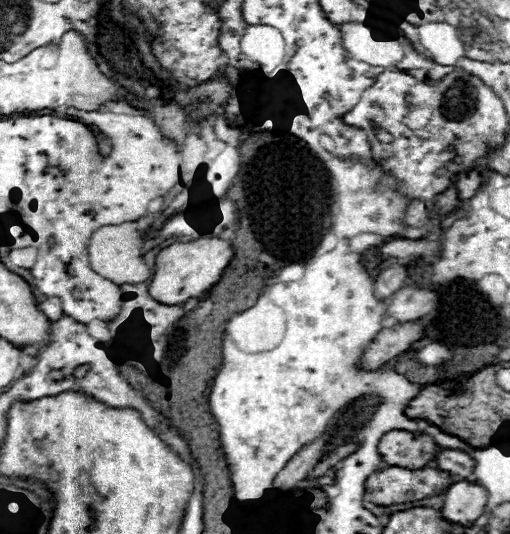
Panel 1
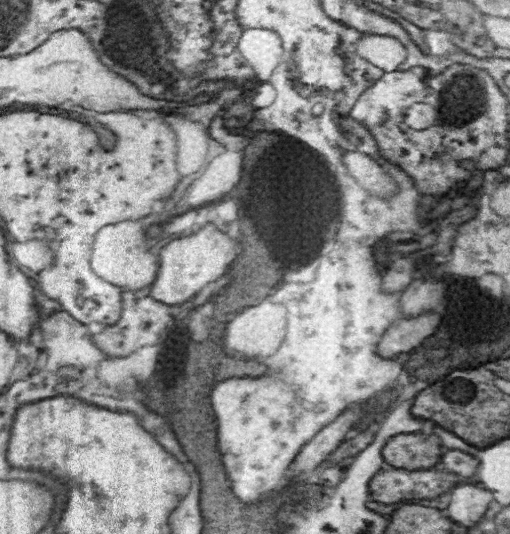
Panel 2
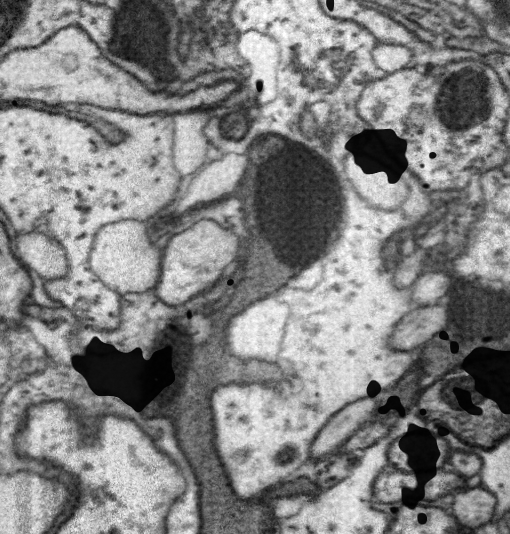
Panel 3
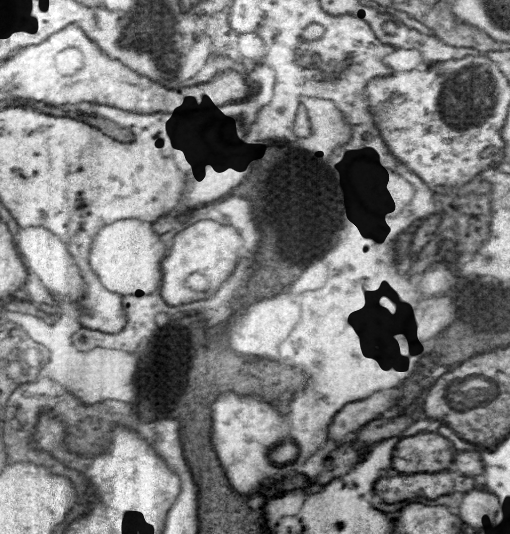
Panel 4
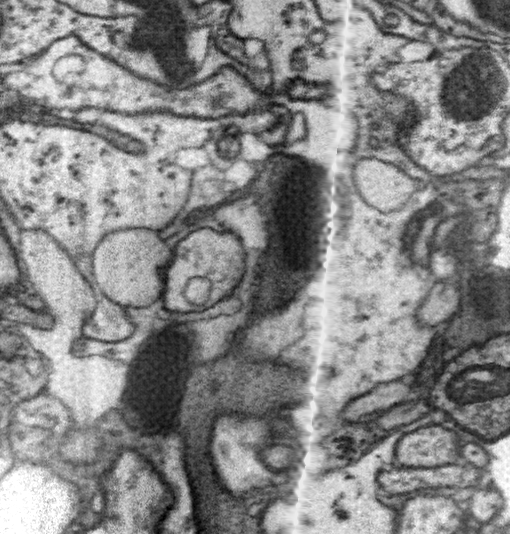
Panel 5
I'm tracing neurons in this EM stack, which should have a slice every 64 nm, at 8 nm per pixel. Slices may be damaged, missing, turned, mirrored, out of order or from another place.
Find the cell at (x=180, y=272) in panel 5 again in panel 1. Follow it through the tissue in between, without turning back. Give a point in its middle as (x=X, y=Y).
(x=184, y=271)

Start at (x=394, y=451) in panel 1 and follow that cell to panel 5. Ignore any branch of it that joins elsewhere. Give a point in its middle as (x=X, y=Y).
(x=430, y=446)

